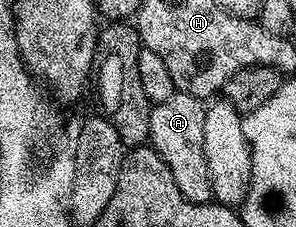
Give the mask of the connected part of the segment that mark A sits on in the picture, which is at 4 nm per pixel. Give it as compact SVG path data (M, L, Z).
M176 93L169 101L154 104L149 117L150 146L169 165L169 173L173 173L173 181L177 181L177 189L183 196L194 203L210 203L211 182L209 181L209 165L205 161L205 103L204 100Z

